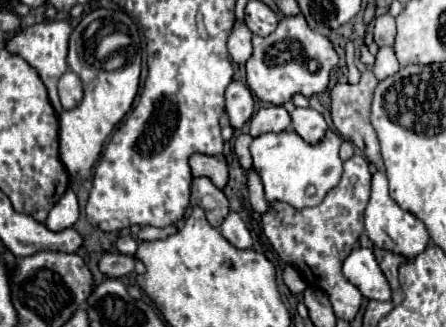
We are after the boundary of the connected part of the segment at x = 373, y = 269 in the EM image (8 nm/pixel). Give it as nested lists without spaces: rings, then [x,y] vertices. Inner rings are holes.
[[[356,247],[346,259],[344,259],[344,277],[360,289],[360,293],[366,299],[376,299],[376,301],[390,301],[392,291],[390,285],[380,271],[372,249]]]

